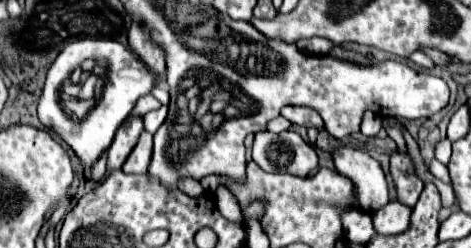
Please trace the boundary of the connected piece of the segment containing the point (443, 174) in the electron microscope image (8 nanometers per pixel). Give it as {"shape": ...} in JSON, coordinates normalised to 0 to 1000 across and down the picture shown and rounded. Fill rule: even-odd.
{"shape":[[[919,645],[911,685],[915,685],[915,702],[919,702],[924,718],[932,718],[936,734],[945,734],[945,742],[958,742],[958,710],[953,710],[953,685],[949,685],[949,669],[941,669],[936,653]]]}

